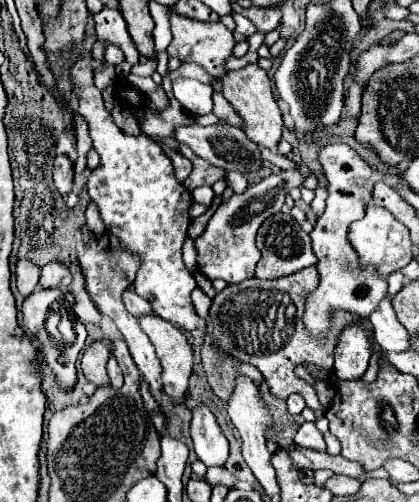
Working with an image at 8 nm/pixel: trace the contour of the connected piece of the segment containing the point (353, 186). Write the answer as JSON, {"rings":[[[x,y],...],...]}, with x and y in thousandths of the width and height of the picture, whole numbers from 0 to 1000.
{"rings":[[[819,285],[776,289],[761,301],[761,321],[771,329],[771,349],[785,361],[780,369],[785,392],[776,424],[757,436],[752,456],[737,468],[747,500],[757,508],[761,572],[747,584],[737,584],[728,600],[723,643],[737,671],[776,679],[790,655],[790,635],[809,616],[833,620],[852,635],[876,639],[881,627],[900,620],[905,604],[924,592],[924,556],[905,552],[895,536],[866,536],[866,528],[857,528],[847,496],[838,496],[838,484],[828,480],[828,456],[838,452],[838,440],[857,440],[857,432],[866,432],[876,408],[885,404],[885,376],[890,376],[885,333],[833,289]]]}

